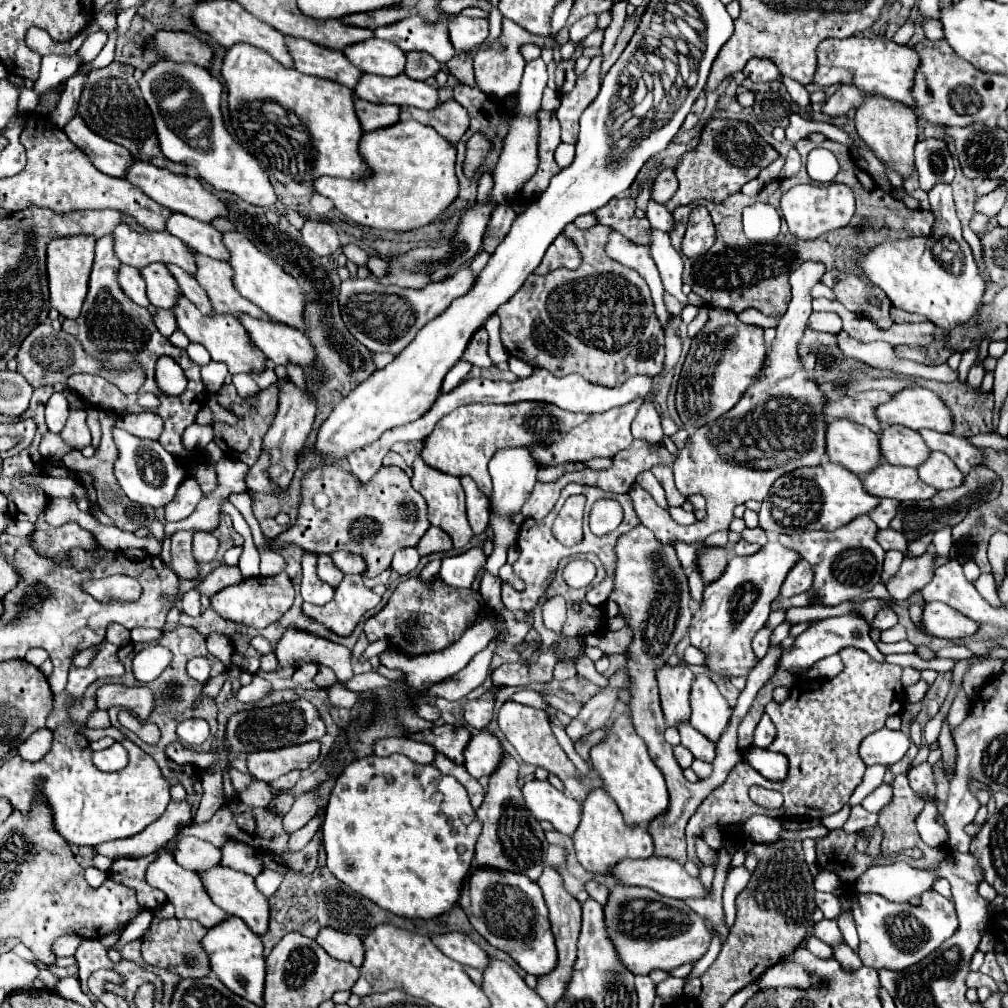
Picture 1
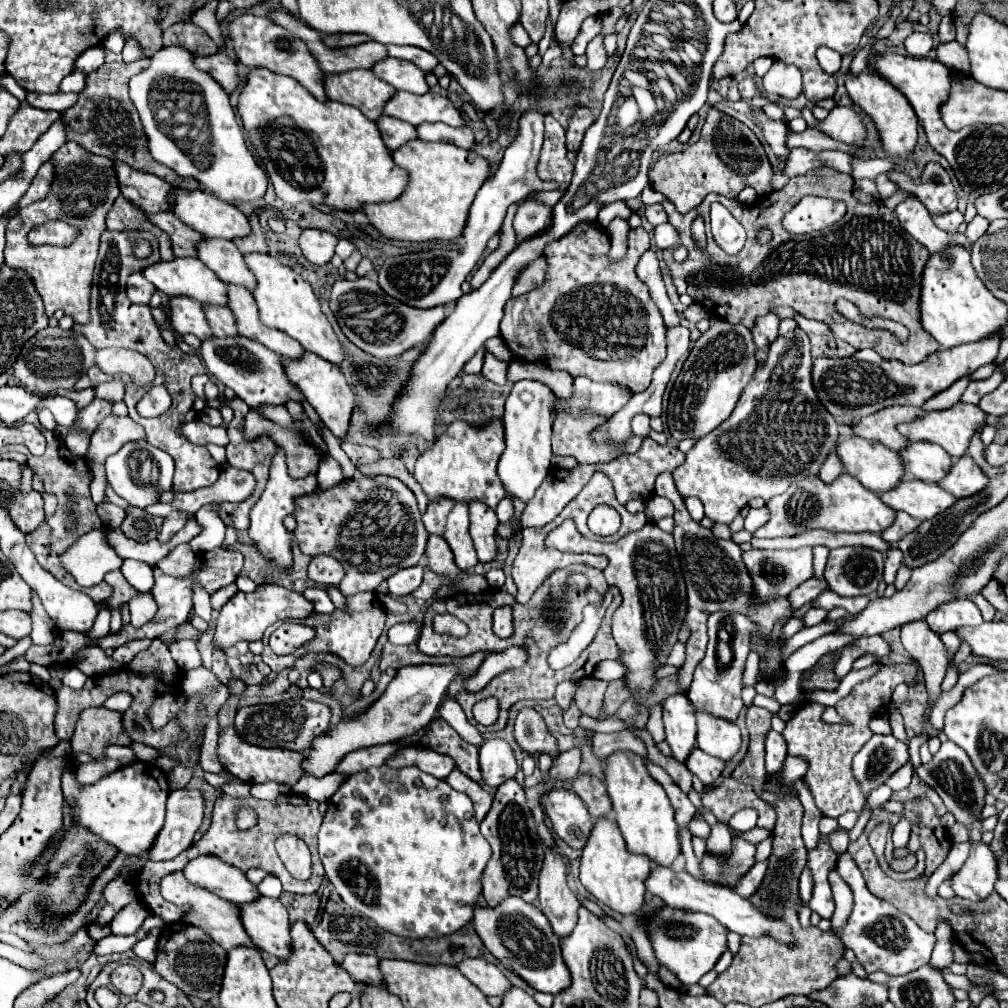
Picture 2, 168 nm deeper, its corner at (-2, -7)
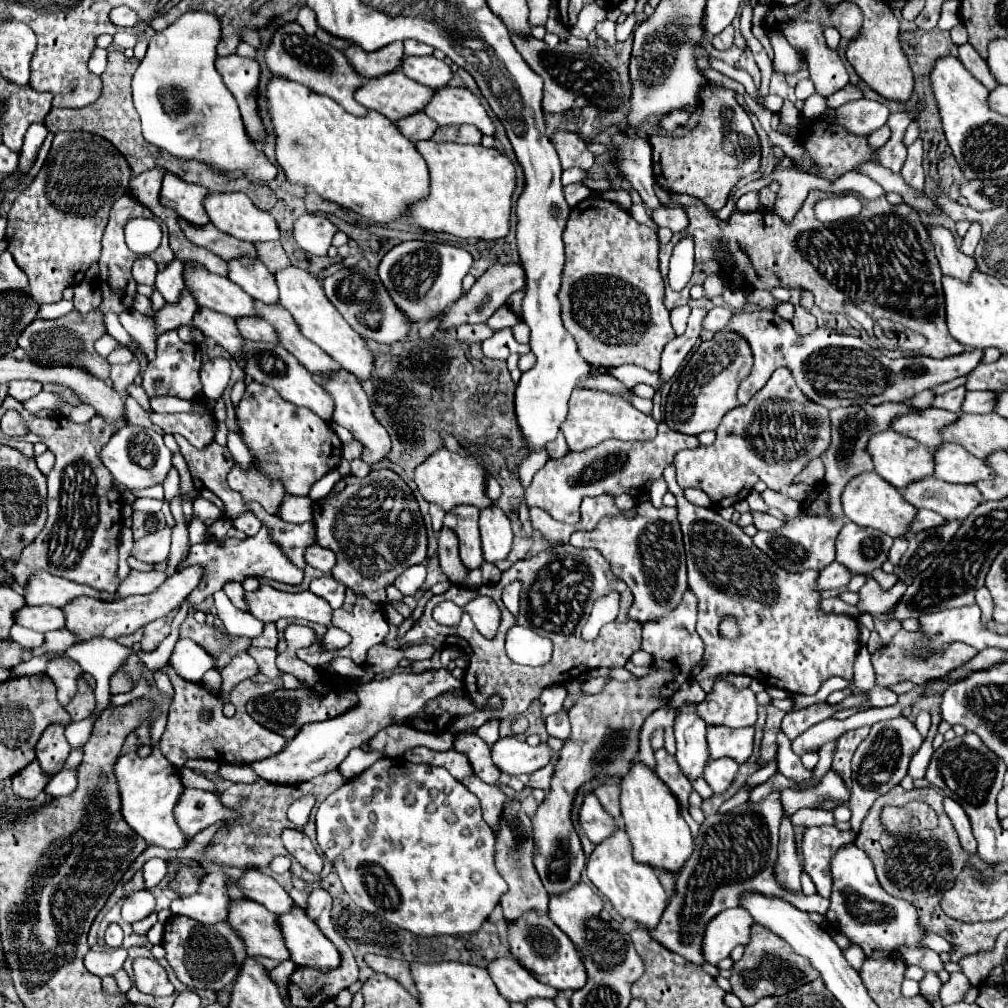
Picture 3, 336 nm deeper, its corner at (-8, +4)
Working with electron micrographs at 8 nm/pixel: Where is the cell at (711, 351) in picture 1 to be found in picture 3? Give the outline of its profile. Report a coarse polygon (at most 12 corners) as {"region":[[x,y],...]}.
{"region":[[738,333],[702,341],[672,381],[668,427],[714,431],[754,355]]}

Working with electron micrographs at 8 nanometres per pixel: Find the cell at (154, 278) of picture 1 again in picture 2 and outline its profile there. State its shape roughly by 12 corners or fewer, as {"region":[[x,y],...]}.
{"region":[[170,298],[174,328],[200,340],[212,338],[204,306]]}

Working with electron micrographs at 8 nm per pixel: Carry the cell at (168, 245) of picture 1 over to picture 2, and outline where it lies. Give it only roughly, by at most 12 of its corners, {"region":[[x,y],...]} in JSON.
{"region":[[198,258],[144,270],[166,296],[228,306],[228,288]]}

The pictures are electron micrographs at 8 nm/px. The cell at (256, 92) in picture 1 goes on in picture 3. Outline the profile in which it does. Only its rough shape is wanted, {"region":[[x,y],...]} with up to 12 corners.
{"region":[[278,75],[290,183],[382,225],[428,195],[414,143]]}

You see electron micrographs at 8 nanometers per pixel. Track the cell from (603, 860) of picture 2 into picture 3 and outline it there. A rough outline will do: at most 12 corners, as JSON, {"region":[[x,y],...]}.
{"region":[[622,827],[594,847],[586,875],[624,919],[654,927],[668,905]]}

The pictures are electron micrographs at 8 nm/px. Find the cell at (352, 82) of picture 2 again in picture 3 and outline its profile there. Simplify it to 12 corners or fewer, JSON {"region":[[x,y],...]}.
{"region":[[394,73],[368,79],[354,99],[390,121],[422,111],[434,89]]}

